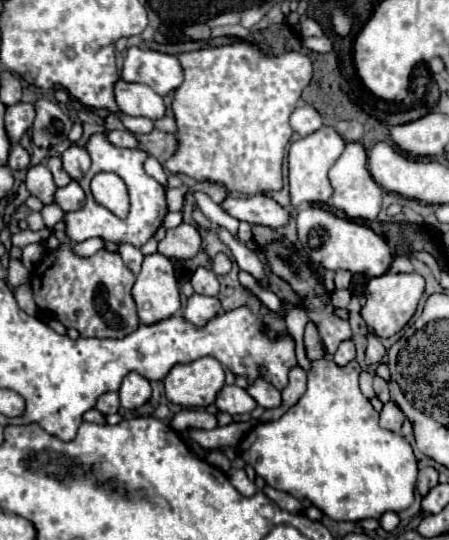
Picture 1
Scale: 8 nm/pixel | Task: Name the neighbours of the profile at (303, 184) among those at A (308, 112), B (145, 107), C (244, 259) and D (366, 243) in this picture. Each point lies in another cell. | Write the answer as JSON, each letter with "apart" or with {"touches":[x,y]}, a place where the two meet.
{"A":{"touches":[311,133]},"B":"apart","C":"apart","D":{"touches":[313,204]}}

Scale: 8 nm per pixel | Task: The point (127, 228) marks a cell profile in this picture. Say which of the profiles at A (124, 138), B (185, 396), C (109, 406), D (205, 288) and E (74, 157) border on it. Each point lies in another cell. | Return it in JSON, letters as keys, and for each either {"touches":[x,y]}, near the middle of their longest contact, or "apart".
{"A":{"touches":[118,146]},"B":"apart","C":"apart","D":"apart","E":{"touches":[90,162]}}

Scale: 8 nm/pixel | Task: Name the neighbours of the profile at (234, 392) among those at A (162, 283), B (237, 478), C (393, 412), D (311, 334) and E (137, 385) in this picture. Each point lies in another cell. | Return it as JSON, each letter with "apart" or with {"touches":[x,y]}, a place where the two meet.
{"A":"apart","B":"apart","C":"apart","D":"apart","E":"apart"}

